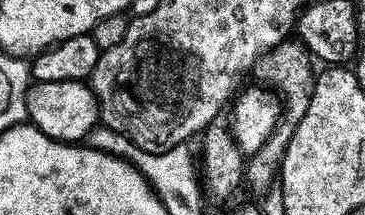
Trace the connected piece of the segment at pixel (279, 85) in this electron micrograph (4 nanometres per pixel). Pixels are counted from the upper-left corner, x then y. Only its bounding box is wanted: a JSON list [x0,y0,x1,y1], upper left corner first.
[244,40,317,196]

